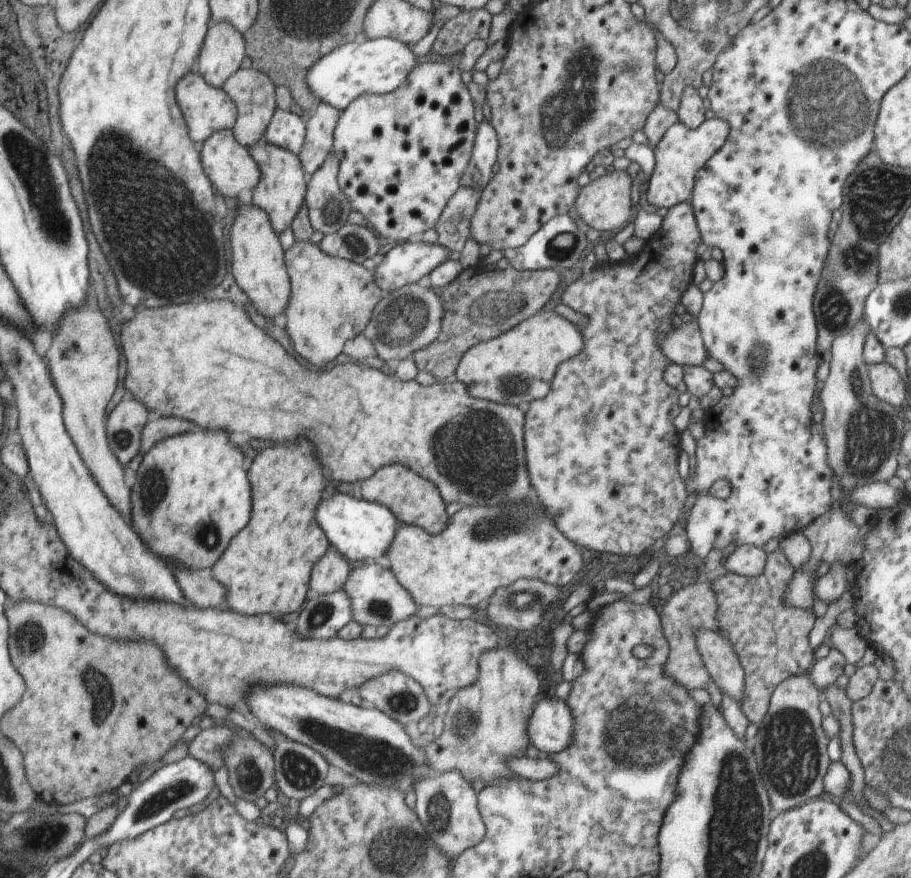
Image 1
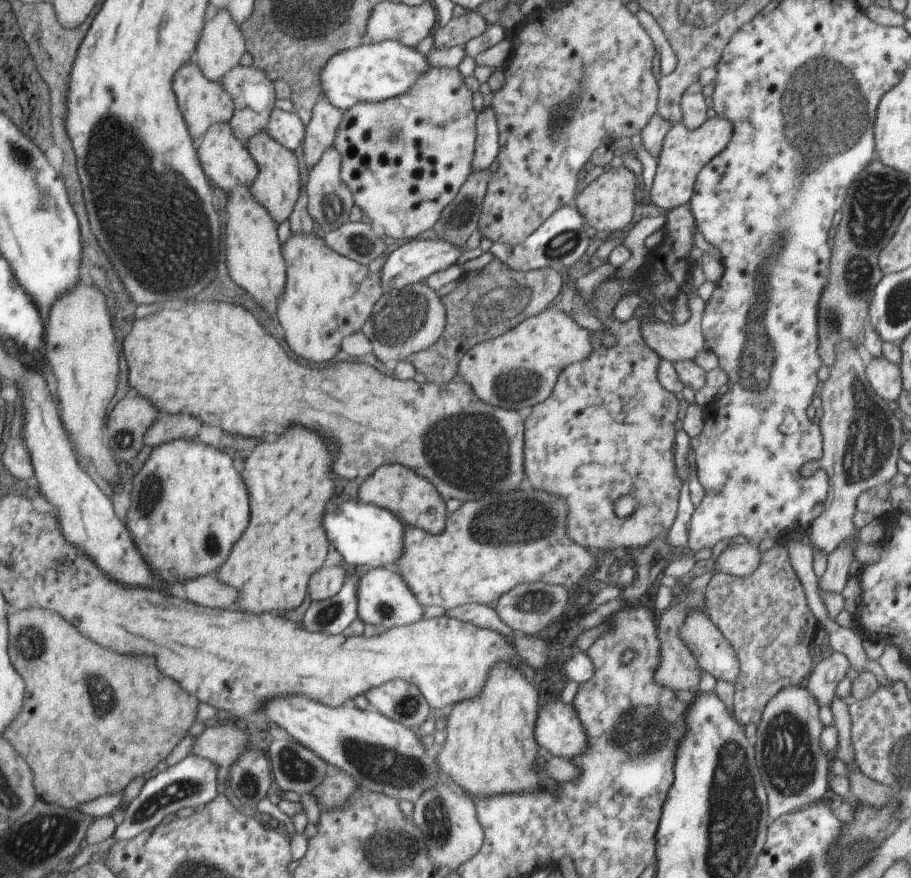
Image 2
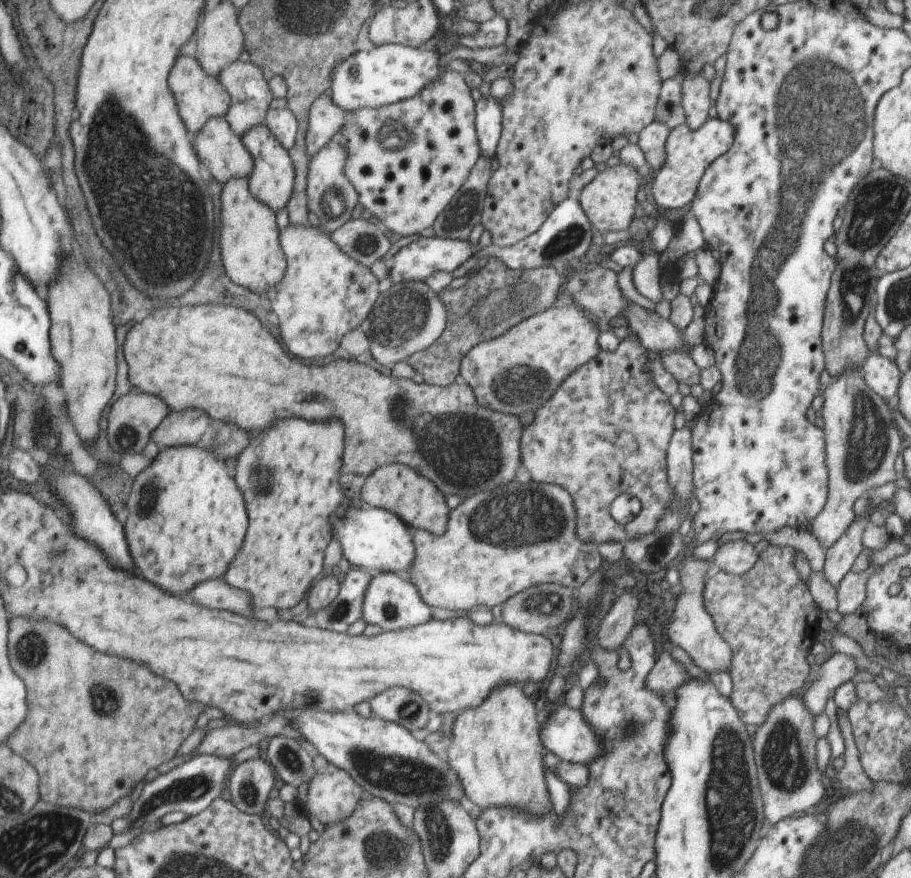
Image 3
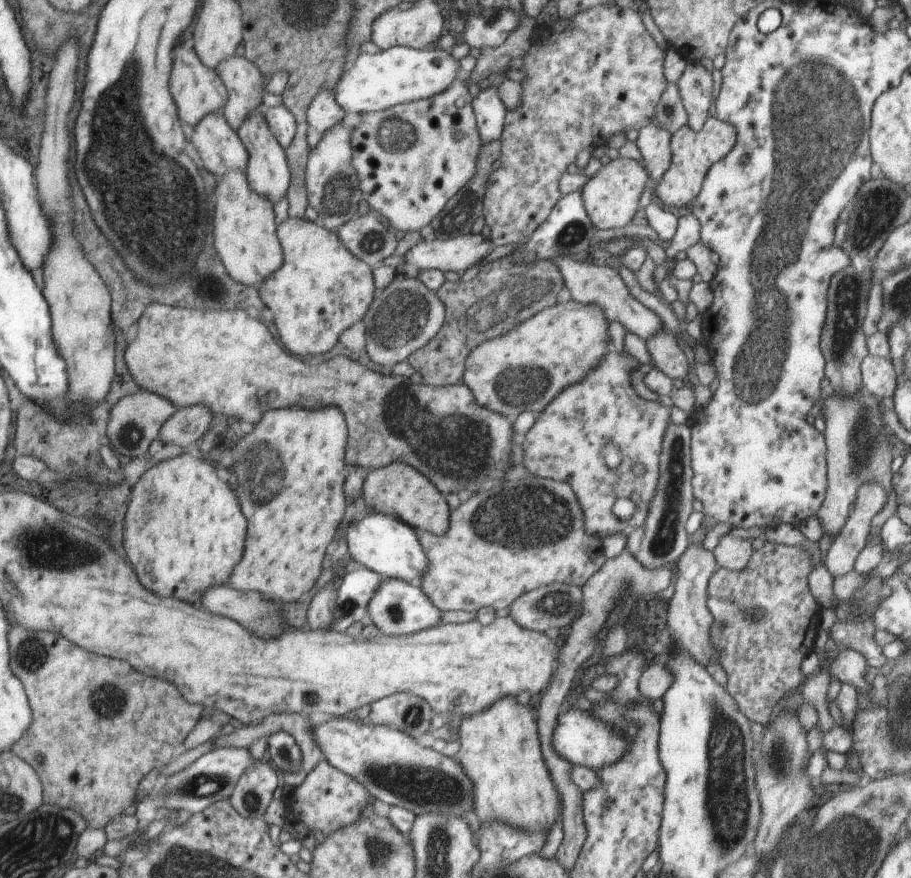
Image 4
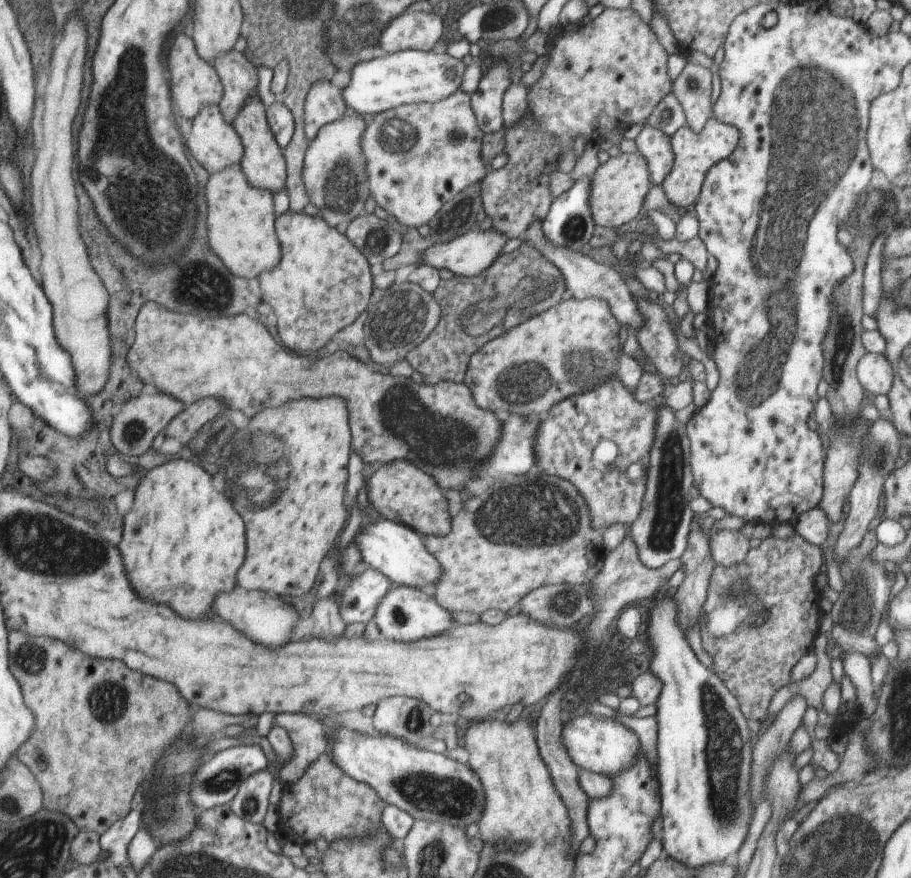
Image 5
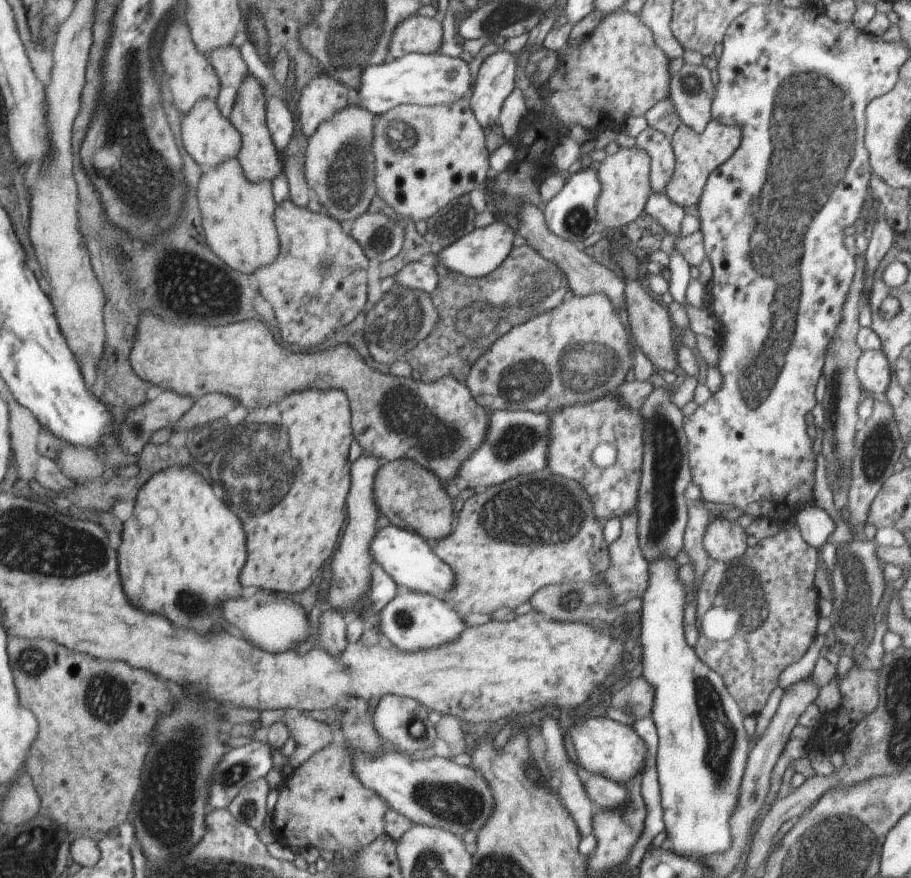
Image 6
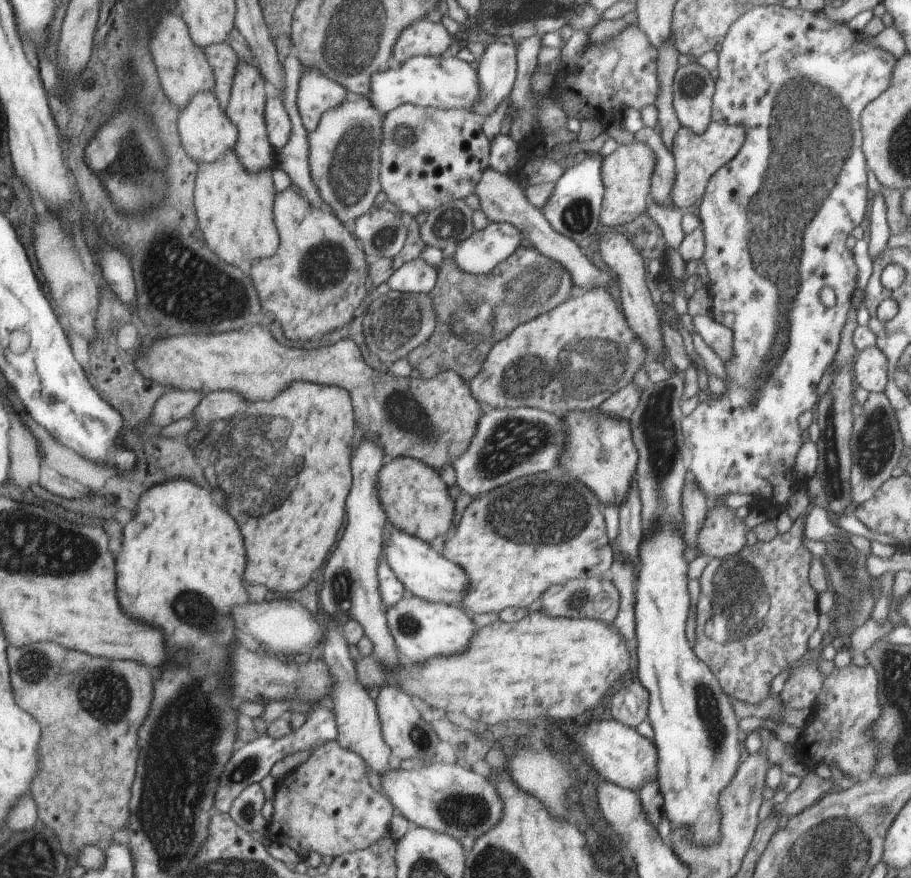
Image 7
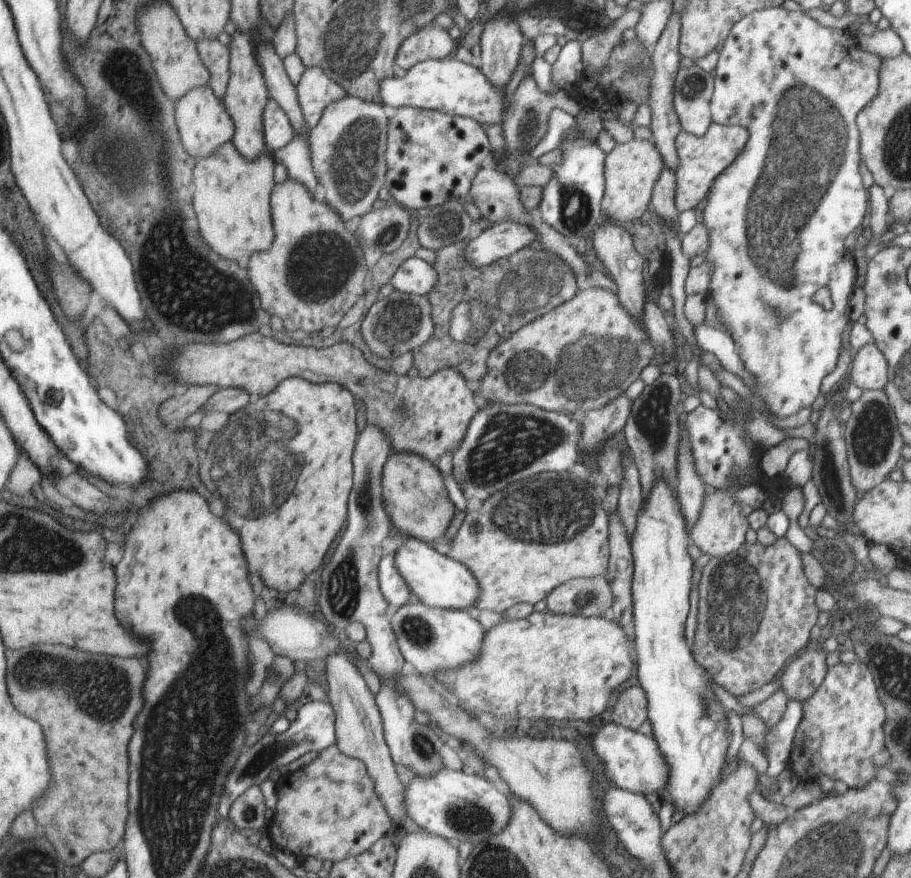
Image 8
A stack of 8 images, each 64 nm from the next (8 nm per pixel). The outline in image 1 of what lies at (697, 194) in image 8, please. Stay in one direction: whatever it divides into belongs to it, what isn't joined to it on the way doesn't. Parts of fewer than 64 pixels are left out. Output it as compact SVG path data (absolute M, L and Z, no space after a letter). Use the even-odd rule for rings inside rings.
M717 117L705 120L705 122L693 129L686 127L684 123L675 123L670 126L660 143L652 148L656 155L654 172L648 182L647 200L650 207L662 212L668 210L684 200L690 200L692 184L698 170L701 170L710 158L726 143L729 136L730 126L724 119Z

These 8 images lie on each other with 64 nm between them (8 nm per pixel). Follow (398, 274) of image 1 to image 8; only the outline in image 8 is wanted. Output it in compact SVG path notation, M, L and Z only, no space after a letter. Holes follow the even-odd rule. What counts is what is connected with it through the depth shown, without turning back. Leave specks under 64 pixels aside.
M508 218L485 226L480 236L466 242L466 258L476 268L490 266L496 260L510 257L522 249L529 248L534 240L538 238L530 226L518 224L512 218Z

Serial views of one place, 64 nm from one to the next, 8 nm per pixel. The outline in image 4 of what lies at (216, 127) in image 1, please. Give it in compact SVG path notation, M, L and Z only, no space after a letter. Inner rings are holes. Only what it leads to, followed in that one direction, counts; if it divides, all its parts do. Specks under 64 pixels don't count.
M178 48L176 64L174 64L174 98L177 99L181 110L181 120L196 129L209 114L224 111L229 101L229 90L222 80L221 74L213 67L208 66L198 52L192 48L184 50Z

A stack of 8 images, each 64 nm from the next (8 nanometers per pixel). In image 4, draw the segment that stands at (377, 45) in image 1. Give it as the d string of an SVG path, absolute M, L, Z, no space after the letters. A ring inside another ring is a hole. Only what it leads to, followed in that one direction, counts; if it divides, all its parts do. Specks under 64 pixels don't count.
M395 46L379 51L375 55L363 53L359 62L352 64L344 78L336 86L338 102L347 112L382 112L396 105L418 102L436 97L454 86L463 71L460 62L446 50L430 47L430 50L418 50L410 47Z

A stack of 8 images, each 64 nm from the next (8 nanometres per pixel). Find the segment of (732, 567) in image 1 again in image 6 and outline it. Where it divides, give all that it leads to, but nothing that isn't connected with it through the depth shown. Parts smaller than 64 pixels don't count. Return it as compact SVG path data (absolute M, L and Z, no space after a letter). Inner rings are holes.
M719 517L708 524L702 544L704 544L709 558L728 564L744 556L746 548L748 548L746 534L738 526L738 522Z

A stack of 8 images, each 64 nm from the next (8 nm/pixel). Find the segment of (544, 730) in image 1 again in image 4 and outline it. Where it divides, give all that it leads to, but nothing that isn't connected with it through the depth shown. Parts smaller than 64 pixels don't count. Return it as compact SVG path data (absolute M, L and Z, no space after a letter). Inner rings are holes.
M569 709L566 714L562 713L558 717L558 726L554 728L552 736L552 748L572 765L597 771L620 762L633 745L632 737L622 727L614 727L612 723L606 723L588 711Z

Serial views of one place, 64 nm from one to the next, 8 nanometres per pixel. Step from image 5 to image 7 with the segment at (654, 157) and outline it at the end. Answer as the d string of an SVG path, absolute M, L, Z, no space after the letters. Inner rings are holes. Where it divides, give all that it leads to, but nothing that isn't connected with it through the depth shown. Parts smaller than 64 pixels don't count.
M643 126L638 130L634 134L634 140L648 144L657 154L657 172L653 177L654 204L674 207L672 203L672 186L675 181L673 152L668 150L658 131L650 126Z

